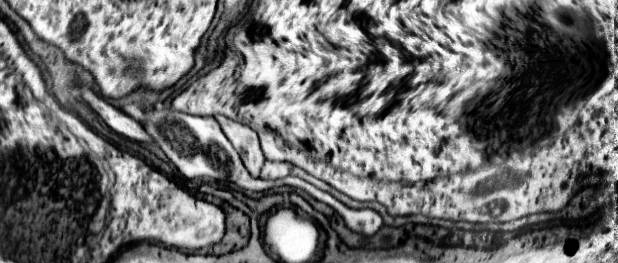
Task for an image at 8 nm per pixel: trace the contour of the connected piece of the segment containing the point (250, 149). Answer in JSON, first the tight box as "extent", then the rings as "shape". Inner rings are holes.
{"extent":[214,116,264,176],"shape":[[[214,116],[214,118],[220,124],[224,136],[238,150],[238,154],[242,158],[242,164],[250,170],[252,176],[258,176],[258,172],[264,164],[264,154],[260,152],[260,142],[258,142],[256,132],[252,128],[240,124],[240,122],[234,122],[234,120],[226,118],[226,116]]]}

